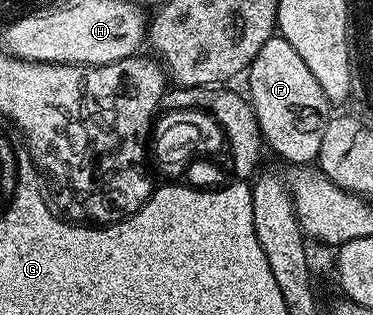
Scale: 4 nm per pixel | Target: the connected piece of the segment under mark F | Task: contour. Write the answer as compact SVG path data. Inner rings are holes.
M279 34L270 36L267 42L255 54L255 58L249 64L247 77L249 76L249 92L247 99L253 105L253 112L257 116L257 125L261 128L262 141L277 156L282 156L292 166L309 166L316 161L319 154L319 146L323 146L323 130L329 125L331 119L331 101L323 94L323 86L315 82L315 74L307 70L303 58L299 53Z

